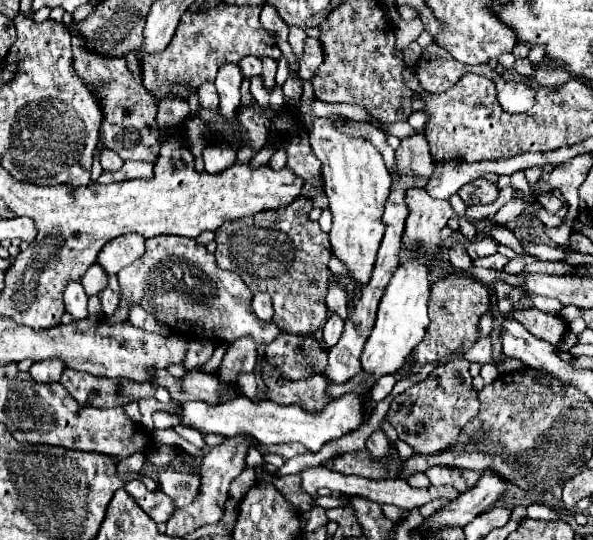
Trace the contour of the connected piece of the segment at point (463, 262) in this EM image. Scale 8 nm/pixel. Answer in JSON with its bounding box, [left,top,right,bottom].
[448,245,472,273]

